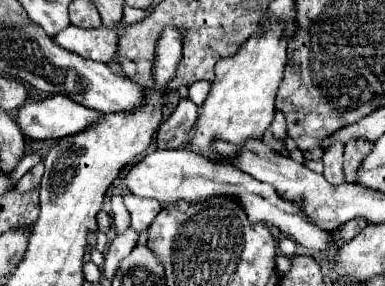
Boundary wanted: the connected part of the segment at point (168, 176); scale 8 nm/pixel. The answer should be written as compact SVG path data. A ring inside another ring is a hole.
M155 149L147 153L139 163L131 165L125 175L125 183L133 195L157 199L163 207L177 203L177 201L203 201L213 195L231 195L245 207L249 221L257 223L263 221L267 225L279 227L283 233L289 233L297 243L305 245L307 249L323 251L331 239L331 233L313 225L297 205L283 201L271 185L255 181L247 173L241 173L235 165L217 165L211 159L191 153L187 149Z

